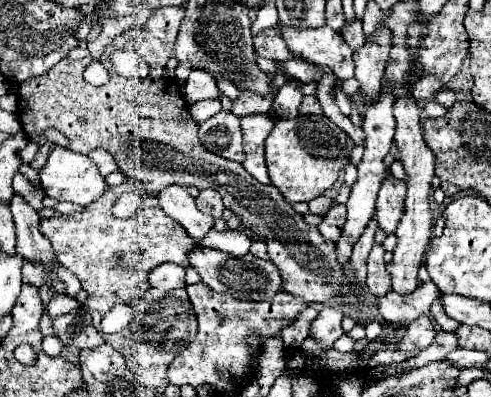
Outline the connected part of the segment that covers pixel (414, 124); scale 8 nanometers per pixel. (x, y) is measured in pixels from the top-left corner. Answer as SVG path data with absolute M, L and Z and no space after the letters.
M411 93L401 95L395 105L395 119L397 119L397 131L395 131L395 145L399 151L399 159L407 171L407 199L405 199L405 213L397 227L397 247L393 251L393 261L387 263L387 271L391 275L391 289L399 295L409 295L419 285L417 269L423 261L425 249L431 241L431 229L435 225L433 213L429 209L429 193L431 193L431 177L435 173L435 155L425 145L423 133L421 133L421 107L411 97Z

